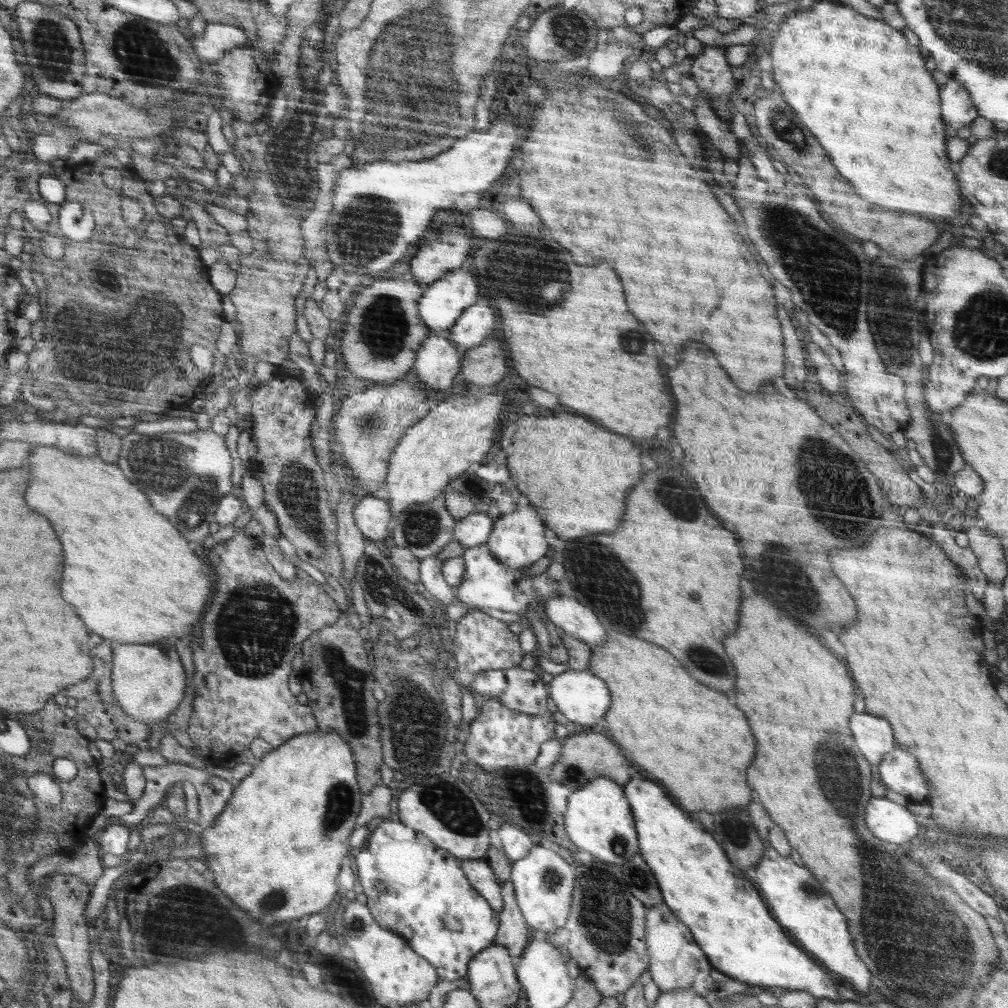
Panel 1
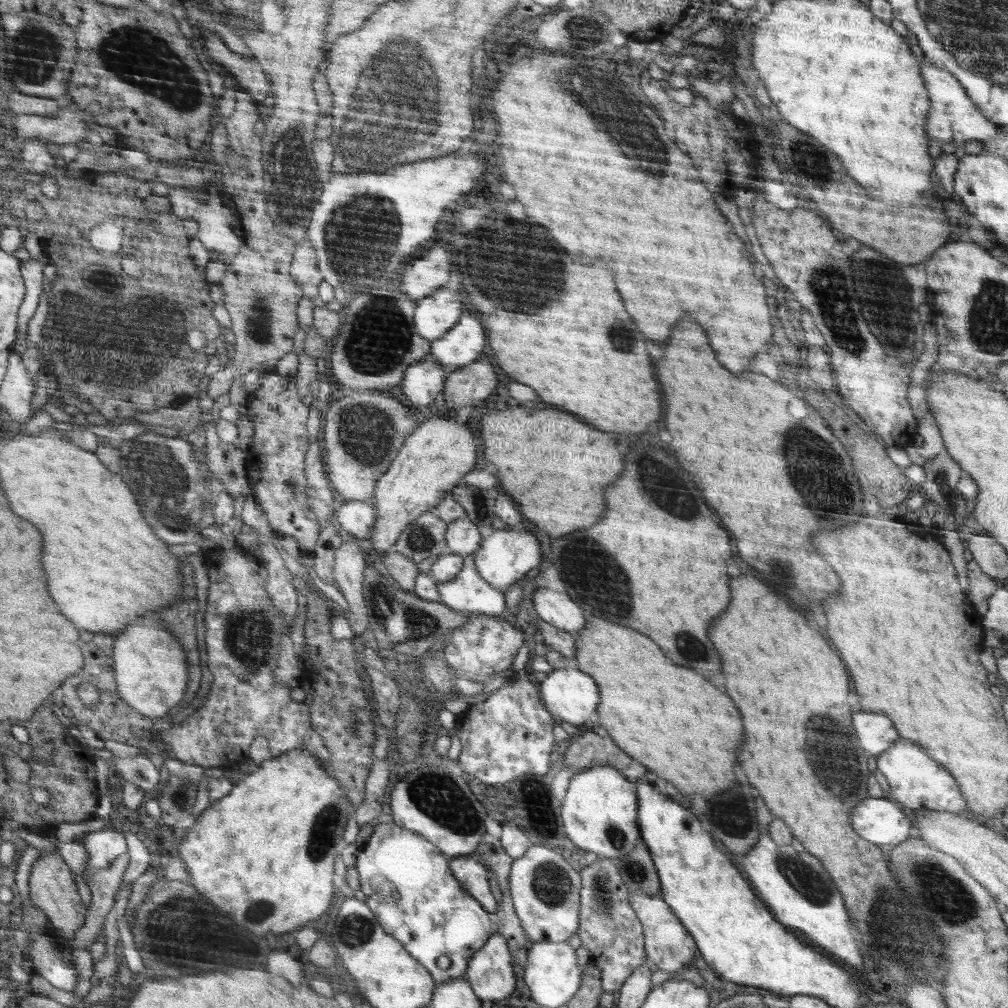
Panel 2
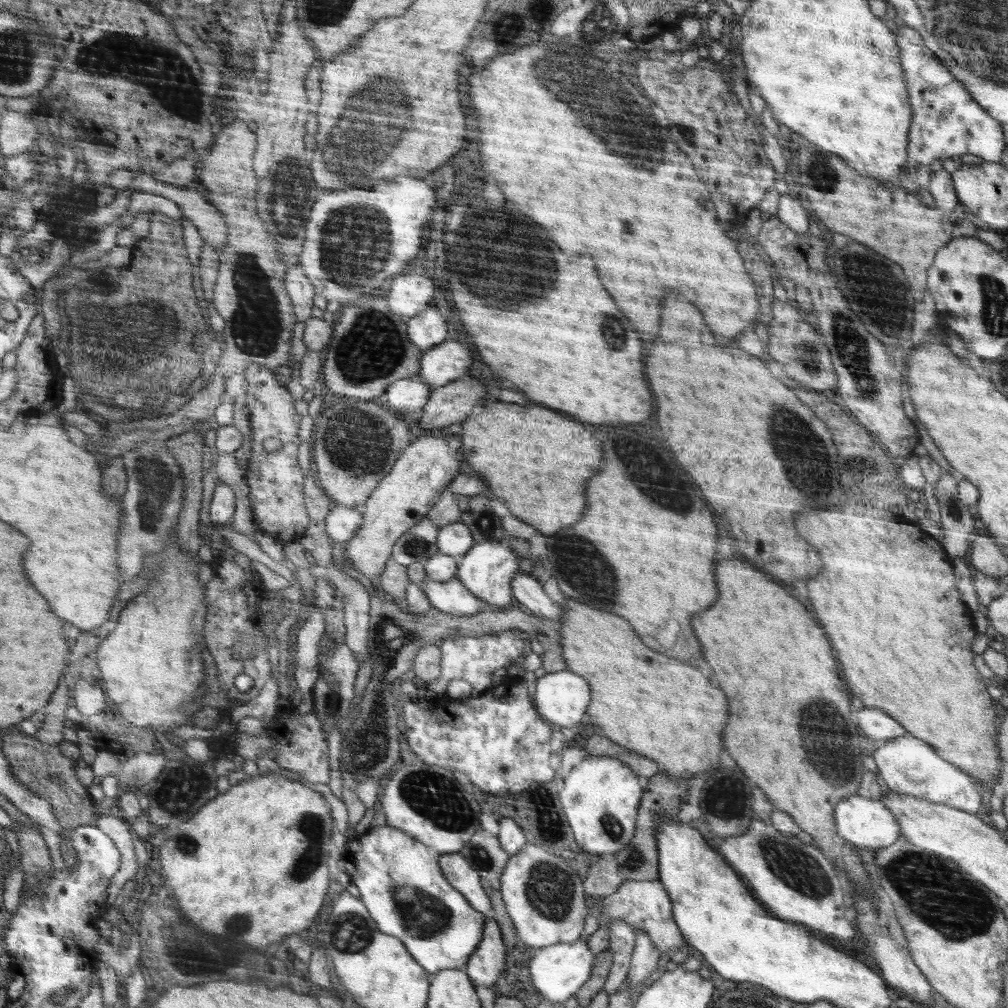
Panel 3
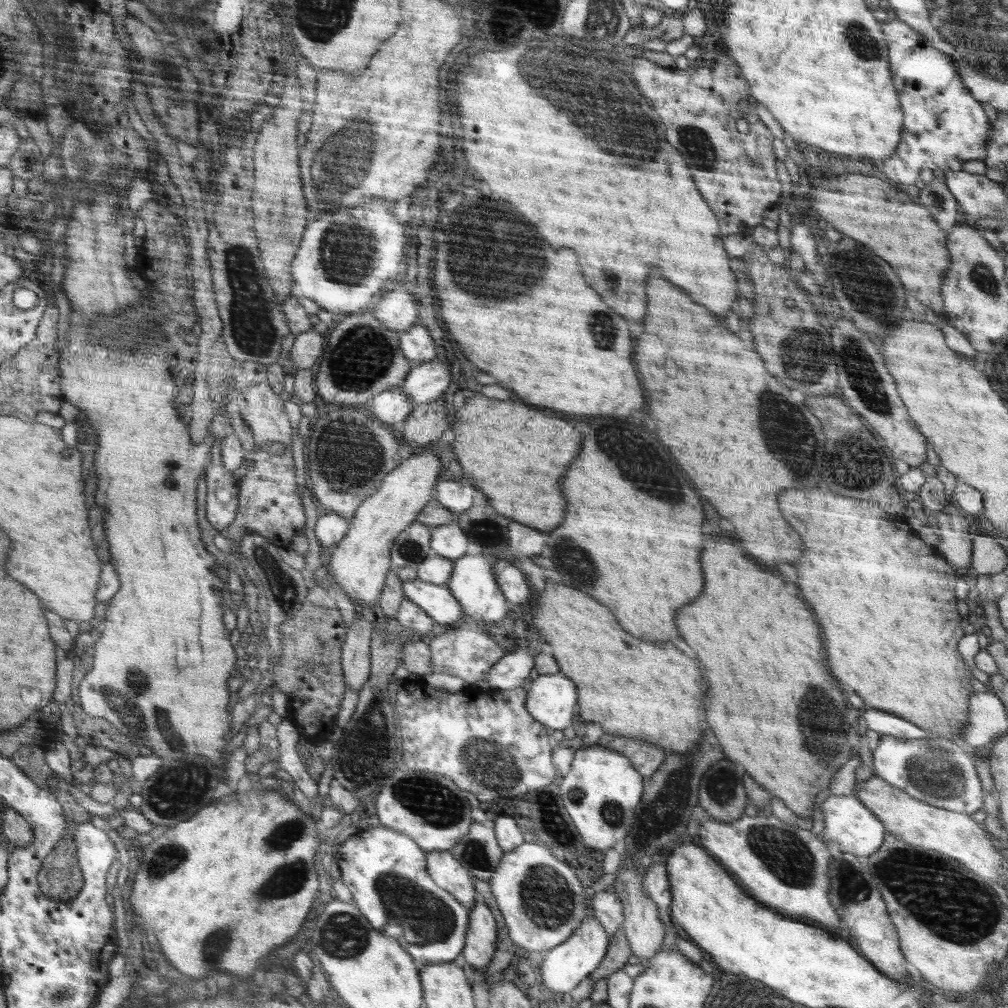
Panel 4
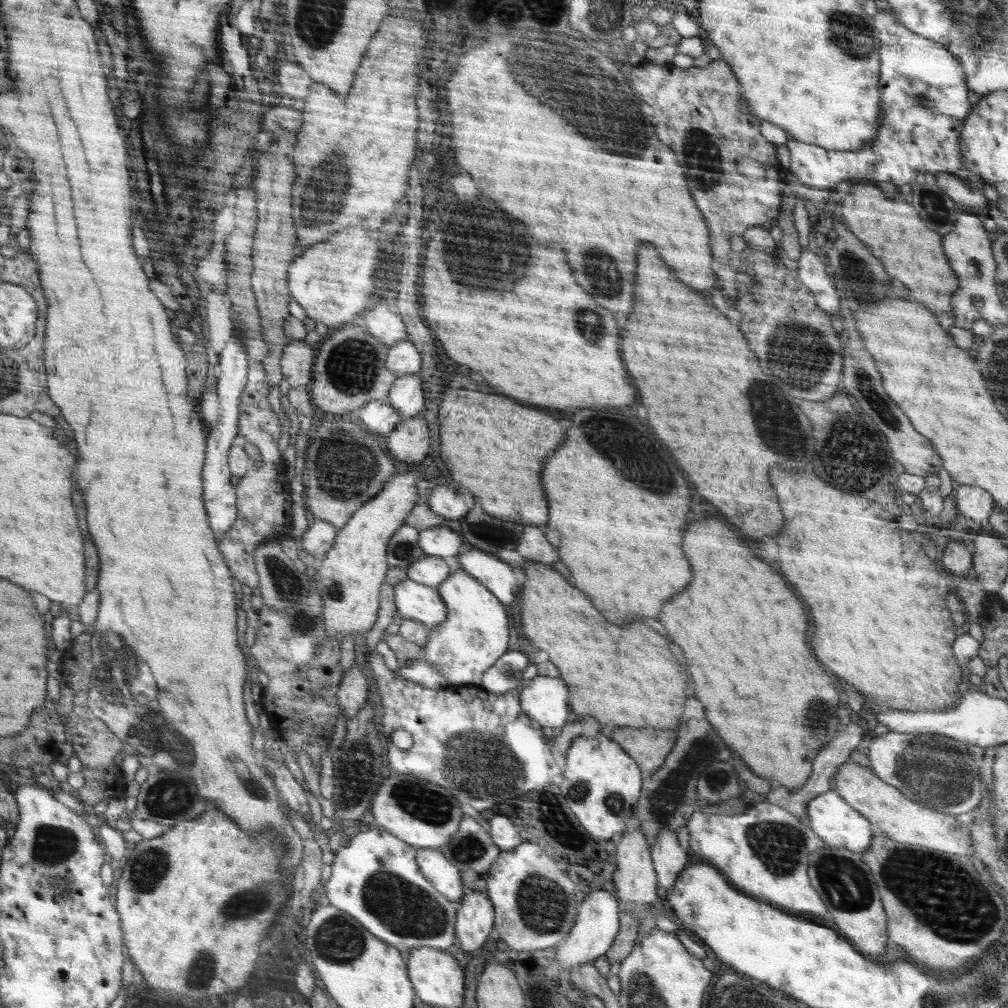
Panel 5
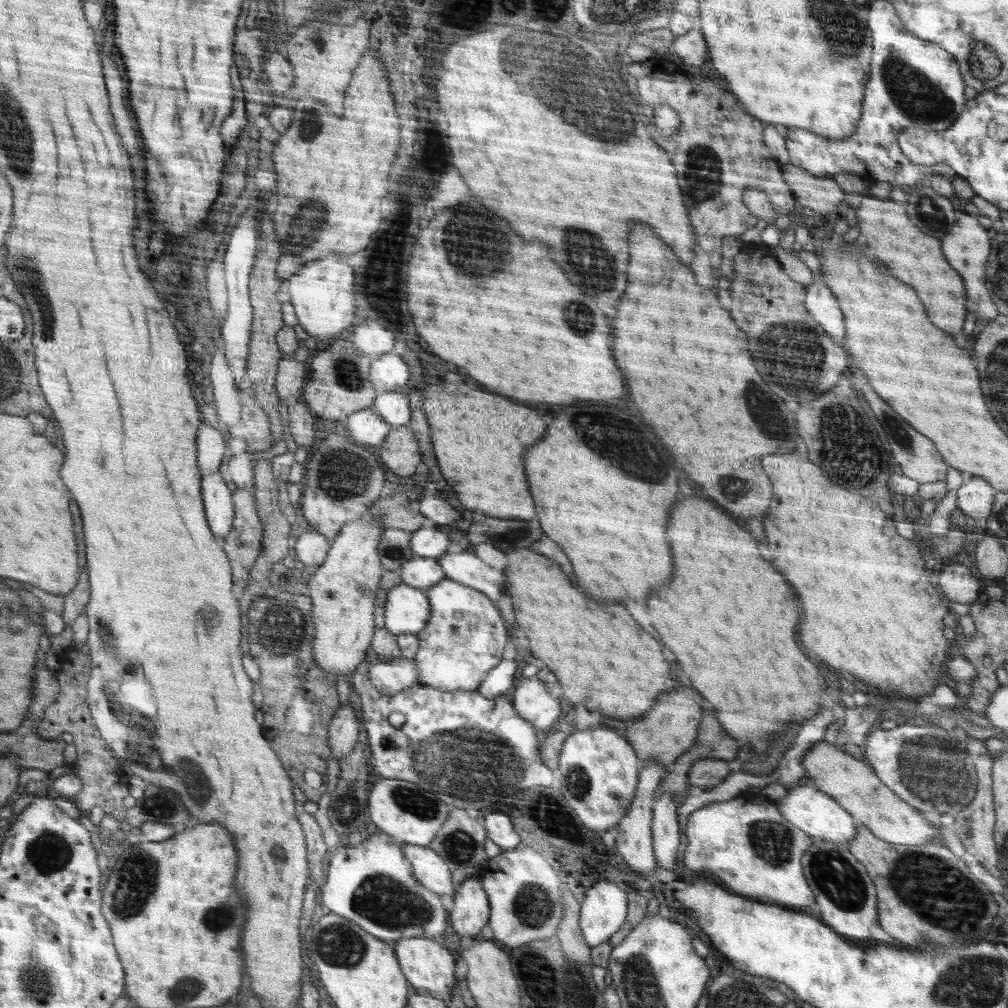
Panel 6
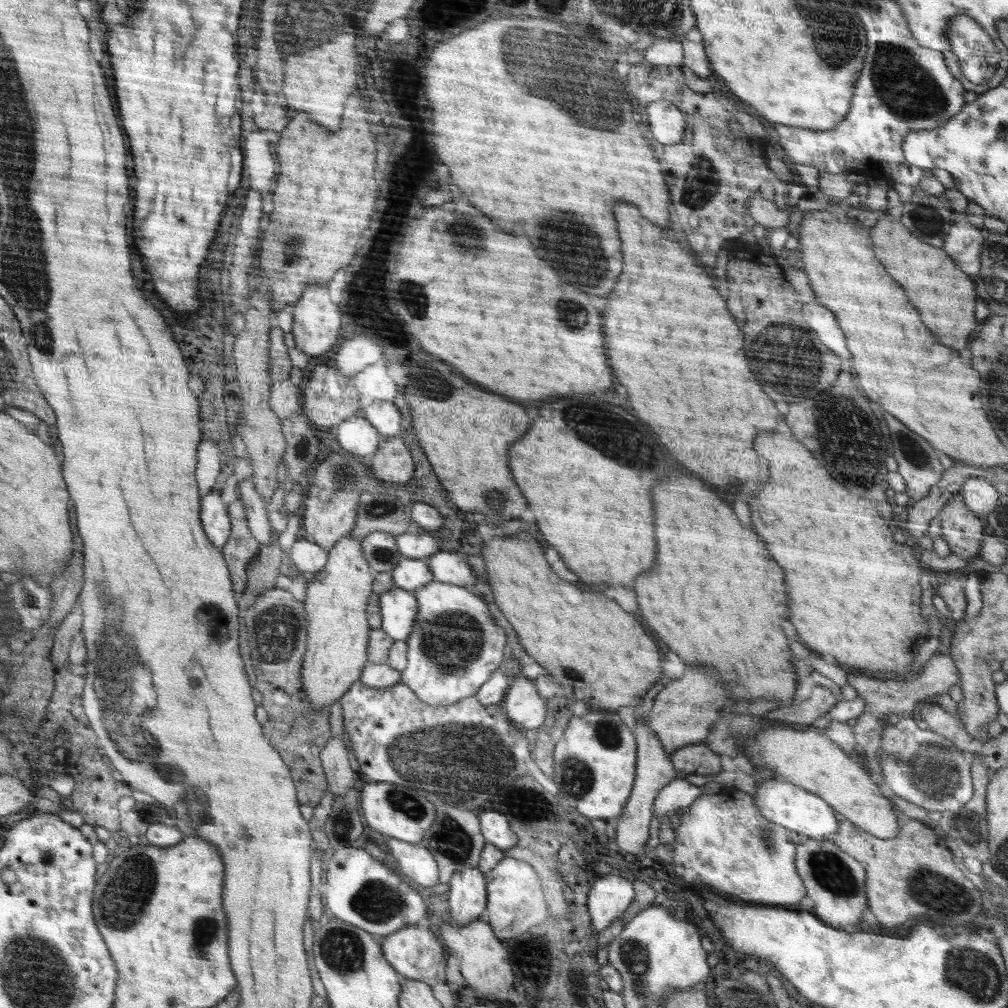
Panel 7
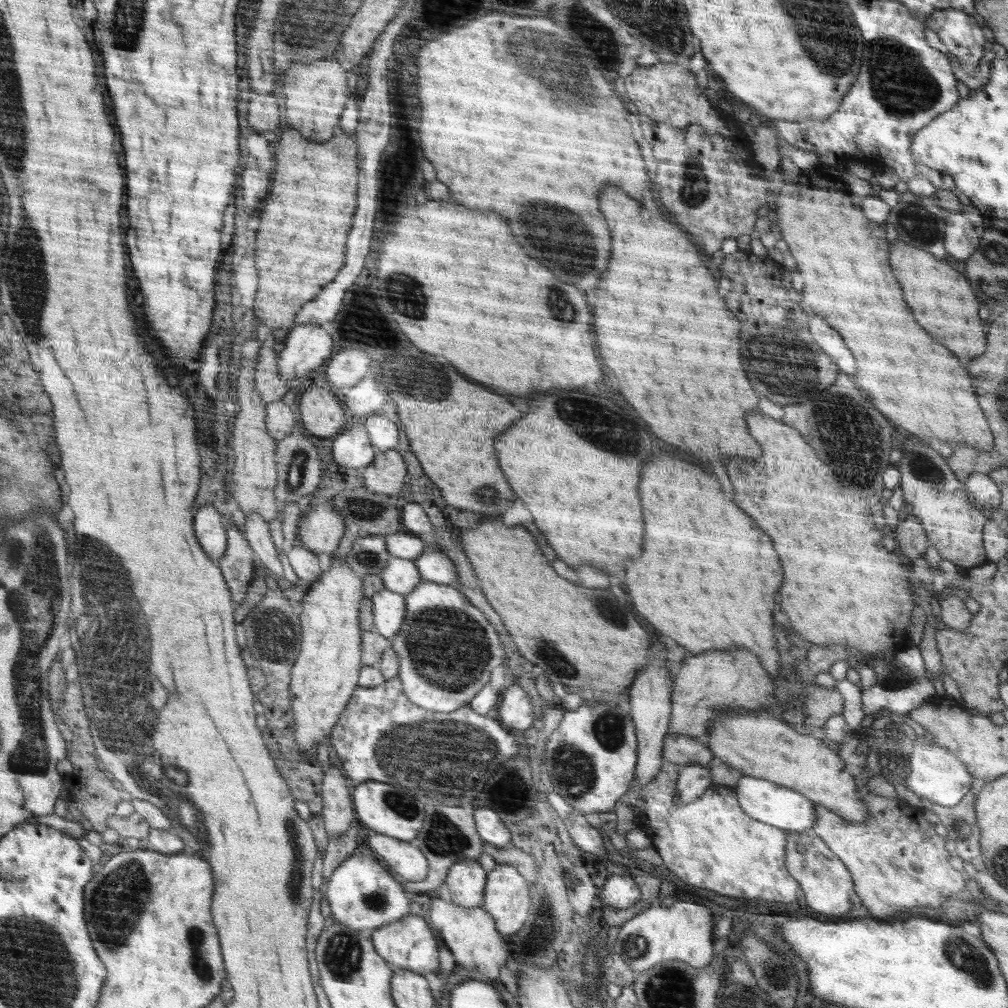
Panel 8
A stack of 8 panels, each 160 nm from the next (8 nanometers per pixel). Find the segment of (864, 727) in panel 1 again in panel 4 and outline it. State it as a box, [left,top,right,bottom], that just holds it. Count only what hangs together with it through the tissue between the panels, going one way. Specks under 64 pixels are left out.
[864,708,932,738]

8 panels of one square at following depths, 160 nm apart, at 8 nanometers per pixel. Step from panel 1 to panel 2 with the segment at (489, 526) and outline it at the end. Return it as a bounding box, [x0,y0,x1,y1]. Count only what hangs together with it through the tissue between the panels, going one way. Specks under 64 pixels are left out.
[445,516,484,557]

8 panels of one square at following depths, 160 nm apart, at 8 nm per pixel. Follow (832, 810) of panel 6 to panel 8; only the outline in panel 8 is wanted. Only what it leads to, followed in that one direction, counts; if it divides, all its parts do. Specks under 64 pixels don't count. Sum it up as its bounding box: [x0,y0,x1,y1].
[735,776,817,832]

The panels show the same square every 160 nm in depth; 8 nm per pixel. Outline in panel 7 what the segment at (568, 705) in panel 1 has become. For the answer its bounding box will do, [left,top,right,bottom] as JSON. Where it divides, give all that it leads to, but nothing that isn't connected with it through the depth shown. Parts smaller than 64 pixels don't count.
[502,675,548,728]

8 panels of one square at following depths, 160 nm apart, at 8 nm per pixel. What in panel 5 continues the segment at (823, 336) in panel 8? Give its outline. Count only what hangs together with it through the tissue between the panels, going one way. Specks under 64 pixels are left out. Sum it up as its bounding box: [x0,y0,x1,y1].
[796,247,839,314]

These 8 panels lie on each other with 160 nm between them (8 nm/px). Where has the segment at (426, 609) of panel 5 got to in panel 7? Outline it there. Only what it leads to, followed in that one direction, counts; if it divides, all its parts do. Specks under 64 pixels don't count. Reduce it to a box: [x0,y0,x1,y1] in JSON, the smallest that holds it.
[379,587,420,641]

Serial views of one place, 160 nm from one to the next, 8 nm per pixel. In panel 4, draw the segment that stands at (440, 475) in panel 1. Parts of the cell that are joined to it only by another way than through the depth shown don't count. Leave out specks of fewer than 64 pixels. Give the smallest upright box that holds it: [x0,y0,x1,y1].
[327,452,440,614]

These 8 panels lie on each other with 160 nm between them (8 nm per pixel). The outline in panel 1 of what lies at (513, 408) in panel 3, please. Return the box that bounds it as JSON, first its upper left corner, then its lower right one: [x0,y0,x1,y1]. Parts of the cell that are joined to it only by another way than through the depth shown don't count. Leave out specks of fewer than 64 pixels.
[500,414,644,540]

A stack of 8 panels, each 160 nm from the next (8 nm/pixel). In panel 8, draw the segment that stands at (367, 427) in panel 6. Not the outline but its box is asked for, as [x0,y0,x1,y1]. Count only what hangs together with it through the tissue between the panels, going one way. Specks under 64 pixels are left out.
[332,424,376,469]

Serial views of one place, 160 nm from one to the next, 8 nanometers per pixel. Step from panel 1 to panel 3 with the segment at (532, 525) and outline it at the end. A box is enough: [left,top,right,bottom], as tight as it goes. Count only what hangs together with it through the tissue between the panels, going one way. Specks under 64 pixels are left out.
[455,542,518,609]

